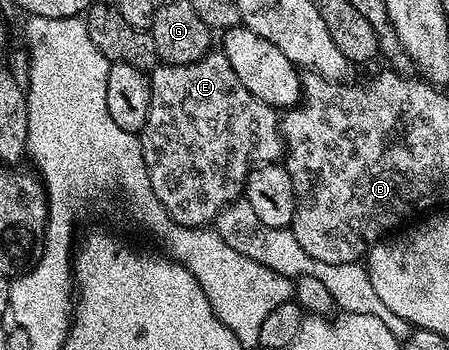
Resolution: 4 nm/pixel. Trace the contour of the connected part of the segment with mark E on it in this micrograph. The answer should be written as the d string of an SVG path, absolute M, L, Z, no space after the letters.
M211 50L206 53L204 58L200 58L191 64L159 63L158 67L149 73L149 78L152 98L148 110L148 122L141 130L140 139L152 190L171 220L176 223L189 228L204 228L213 225L217 221L218 215L222 213L223 208L227 204L233 204L235 200L243 195L246 179L249 178L252 169L260 167L261 164L272 164L283 159L284 141L279 113L271 108L269 104L260 102L260 98L256 98L256 94L252 94L252 90L248 90L248 86L244 86L244 82L240 82L240 78L236 78L236 70L232 70L232 62L228 62L228 58L221 50Z

